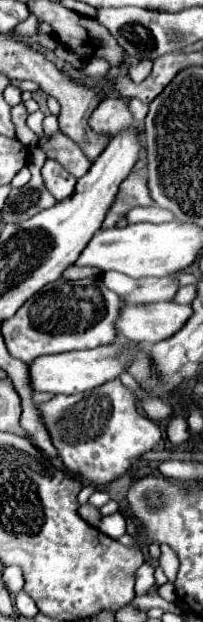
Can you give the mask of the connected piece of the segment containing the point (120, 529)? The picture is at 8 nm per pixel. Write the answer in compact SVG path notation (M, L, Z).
M112 513L112 515L102 517L98 529L100 529L104 535L110 535L112 539L116 539L116 537L122 537L122 535L126 533L126 521L124 521L122 513Z

